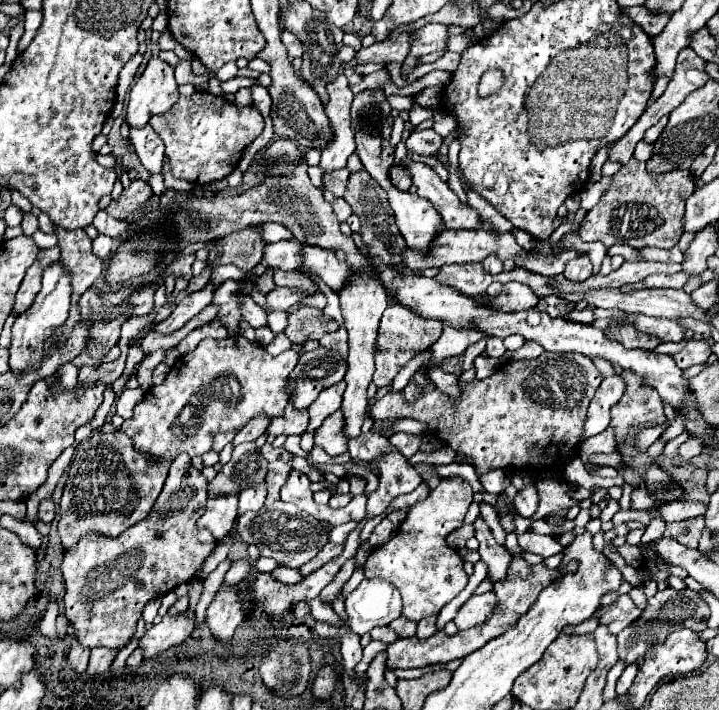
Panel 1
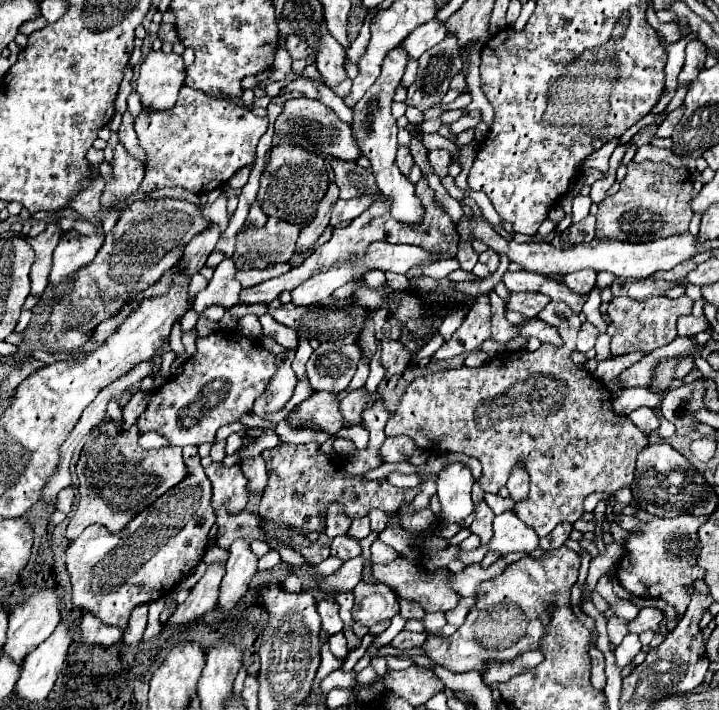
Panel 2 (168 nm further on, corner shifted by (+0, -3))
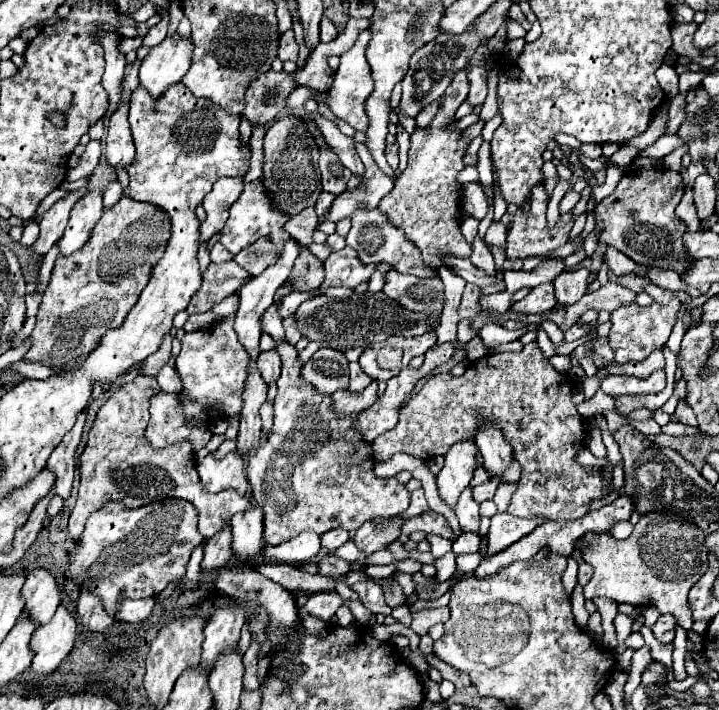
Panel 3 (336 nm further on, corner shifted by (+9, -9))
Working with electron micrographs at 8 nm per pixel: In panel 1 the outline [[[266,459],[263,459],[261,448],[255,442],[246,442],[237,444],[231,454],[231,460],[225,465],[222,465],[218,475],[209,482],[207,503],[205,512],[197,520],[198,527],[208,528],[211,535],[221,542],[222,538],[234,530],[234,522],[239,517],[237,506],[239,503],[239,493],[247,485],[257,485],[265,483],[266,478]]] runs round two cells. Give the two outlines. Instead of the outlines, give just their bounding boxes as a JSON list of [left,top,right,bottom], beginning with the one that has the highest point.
[[209,442,266,497],[197,493,239,542]]

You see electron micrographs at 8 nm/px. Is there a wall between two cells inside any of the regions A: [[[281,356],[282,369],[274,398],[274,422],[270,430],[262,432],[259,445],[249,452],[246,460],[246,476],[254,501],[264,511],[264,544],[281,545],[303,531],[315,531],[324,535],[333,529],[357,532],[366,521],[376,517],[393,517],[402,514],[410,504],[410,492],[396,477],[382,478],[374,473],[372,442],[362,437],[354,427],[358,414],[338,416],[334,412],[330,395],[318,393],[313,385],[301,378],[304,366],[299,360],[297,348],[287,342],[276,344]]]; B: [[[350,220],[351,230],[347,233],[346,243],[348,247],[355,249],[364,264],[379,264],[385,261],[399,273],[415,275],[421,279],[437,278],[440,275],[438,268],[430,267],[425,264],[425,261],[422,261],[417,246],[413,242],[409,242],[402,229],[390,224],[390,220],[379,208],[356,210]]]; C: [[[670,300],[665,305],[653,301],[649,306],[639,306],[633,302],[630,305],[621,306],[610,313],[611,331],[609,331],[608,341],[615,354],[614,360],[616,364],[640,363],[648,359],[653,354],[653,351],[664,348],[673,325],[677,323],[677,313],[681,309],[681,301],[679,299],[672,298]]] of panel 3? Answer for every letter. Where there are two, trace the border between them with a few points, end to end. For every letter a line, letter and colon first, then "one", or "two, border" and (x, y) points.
A: one
B: one
C: one

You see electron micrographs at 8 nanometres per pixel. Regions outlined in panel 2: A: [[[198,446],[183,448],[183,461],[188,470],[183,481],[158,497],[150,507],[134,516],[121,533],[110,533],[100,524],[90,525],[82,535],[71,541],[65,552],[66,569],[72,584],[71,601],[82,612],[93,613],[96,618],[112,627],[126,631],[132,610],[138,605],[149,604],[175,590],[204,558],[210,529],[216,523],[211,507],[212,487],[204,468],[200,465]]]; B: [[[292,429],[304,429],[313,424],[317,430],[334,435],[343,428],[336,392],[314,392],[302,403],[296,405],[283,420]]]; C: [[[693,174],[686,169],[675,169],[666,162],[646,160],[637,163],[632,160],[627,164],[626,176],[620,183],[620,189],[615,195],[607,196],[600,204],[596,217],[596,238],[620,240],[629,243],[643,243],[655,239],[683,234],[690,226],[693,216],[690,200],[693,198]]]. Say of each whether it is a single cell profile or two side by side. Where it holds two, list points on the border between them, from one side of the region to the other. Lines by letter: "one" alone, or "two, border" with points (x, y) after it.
A: one
B: one
C: one

